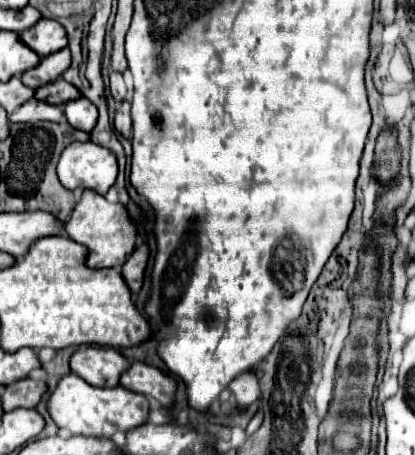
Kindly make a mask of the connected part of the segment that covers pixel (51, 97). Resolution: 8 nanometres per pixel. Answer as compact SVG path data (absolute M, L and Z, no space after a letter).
M56 79L52 83L46 83L46 85L38 87L34 97L38 101L44 101L44 103L64 105L66 101L72 101L74 97L80 97L80 93L78 93L78 89L74 89L74 85L66 83L64 79Z

